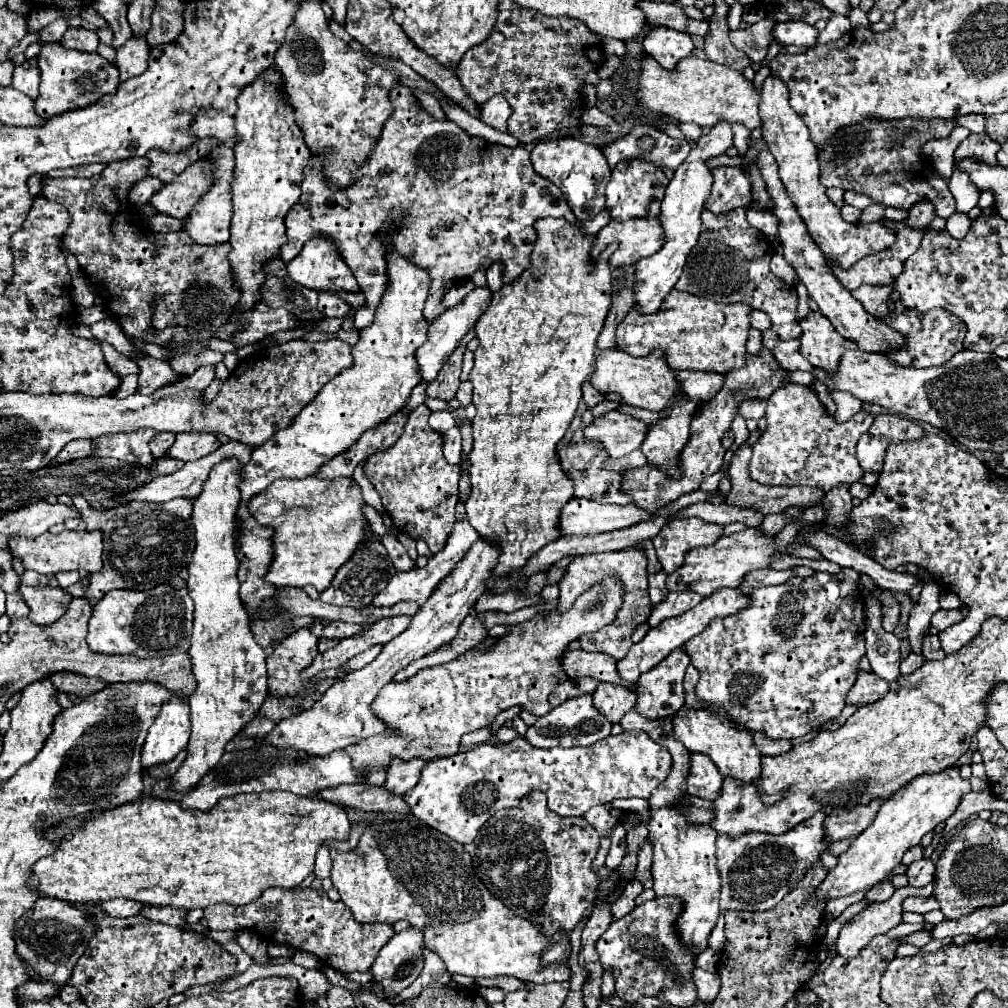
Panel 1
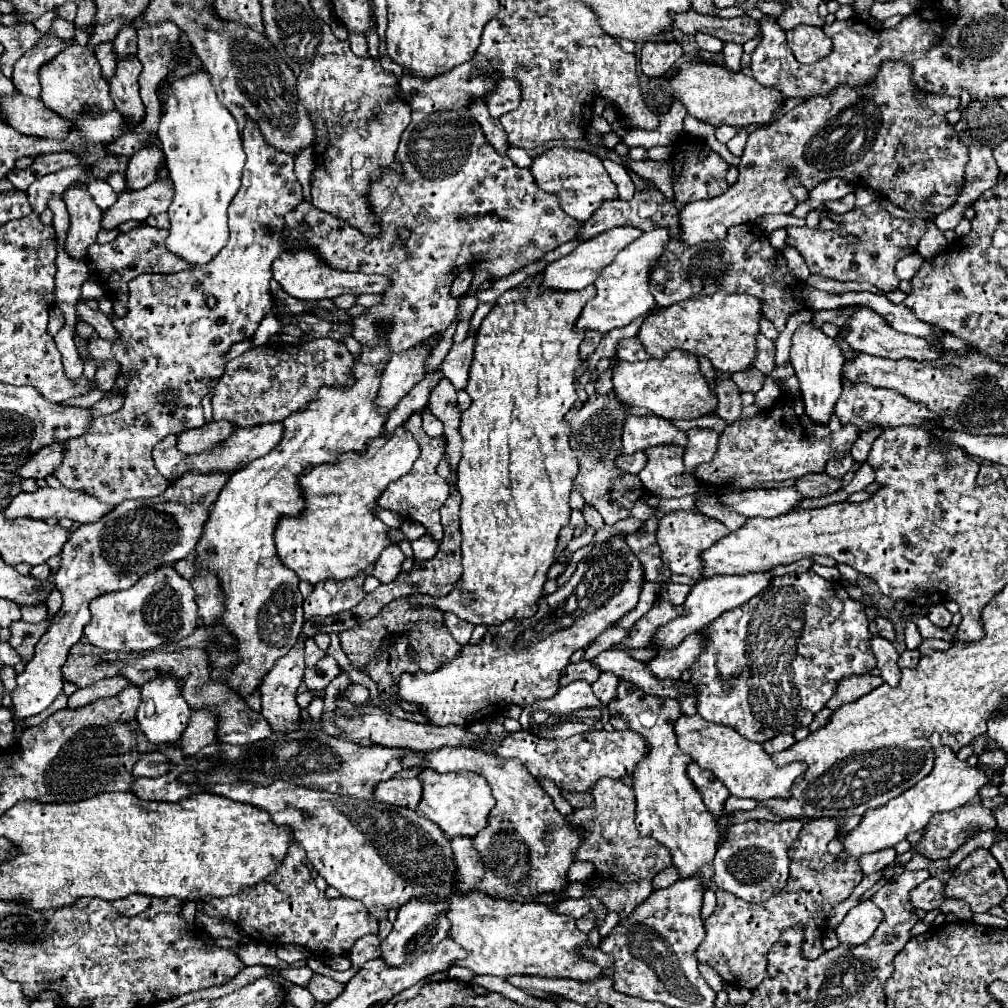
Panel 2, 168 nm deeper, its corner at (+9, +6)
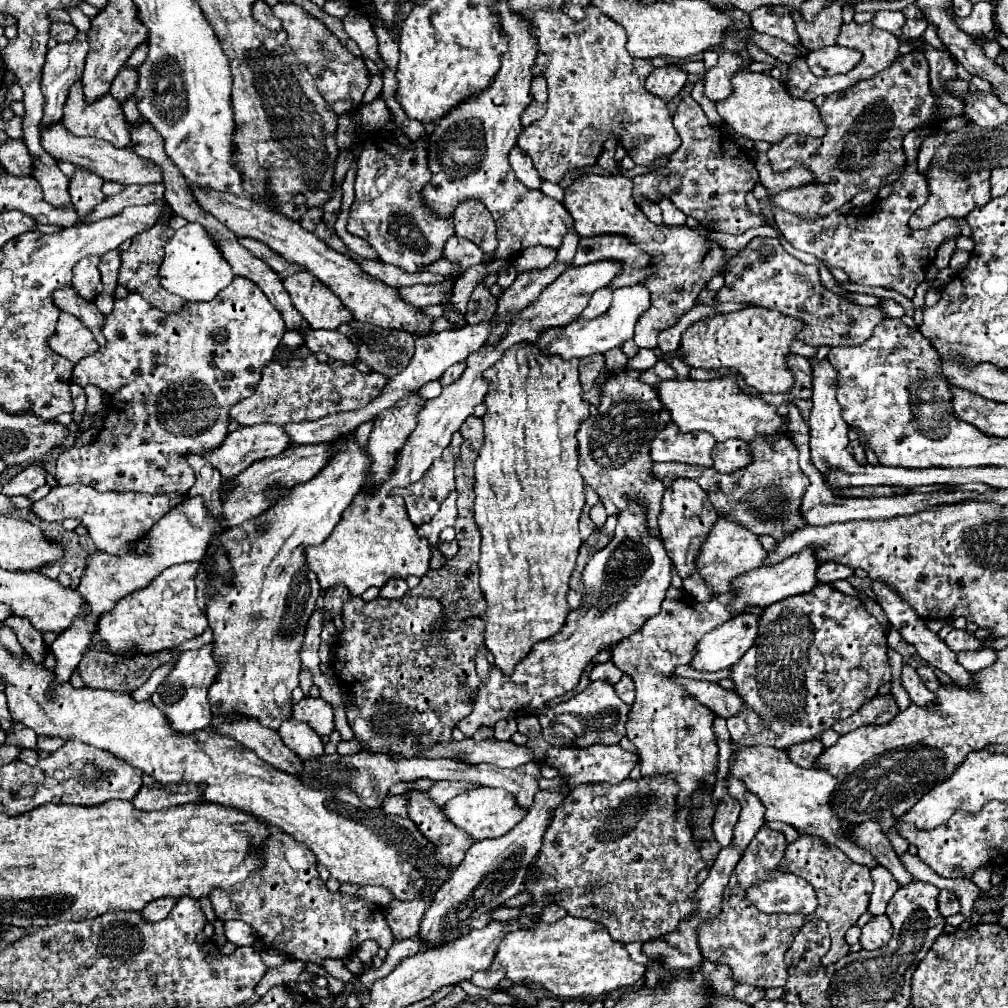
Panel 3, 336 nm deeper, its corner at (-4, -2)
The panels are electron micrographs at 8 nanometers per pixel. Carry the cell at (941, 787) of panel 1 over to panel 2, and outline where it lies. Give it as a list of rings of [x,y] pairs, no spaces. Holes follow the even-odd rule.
[[[939,748],[935,758],[935,768],[931,770],[929,776],[925,776],[919,784],[915,784],[915,788],[903,792],[903,796],[897,796],[895,800],[889,800],[885,806],[865,812],[861,816],[859,826],[843,836],[843,852],[837,856],[837,860],[839,862],[847,862],[849,858],[861,860],[863,854],[895,848],[901,840],[907,838],[907,834],[925,828],[933,814],[965,806],[969,800],[977,796],[977,790],[987,782],[989,778],[981,770],[971,768],[967,762],[957,760],[951,748]]]

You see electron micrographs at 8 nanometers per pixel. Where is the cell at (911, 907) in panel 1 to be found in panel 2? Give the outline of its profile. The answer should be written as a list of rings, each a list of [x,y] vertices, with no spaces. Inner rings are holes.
[[[929,878],[919,888],[911,890],[911,904],[925,912],[939,908],[943,902],[943,882],[937,878]]]

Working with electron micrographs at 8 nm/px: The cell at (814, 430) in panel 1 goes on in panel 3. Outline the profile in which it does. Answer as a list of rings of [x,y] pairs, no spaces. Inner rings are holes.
[[[758,436],[750,448],[754,462],[734,474],[718,474],[714,468],[700,468],[678,462],[656,462],[654,474],[664,482],[666,488],[676,478],[696,480],[698,486],[708,494],[718,516],[728,516],[756,536],[768,534],[780,540],[780,536],[792,532],[792,528],[806,526],[804,520],[800,520],[800,500],[804,498],[804,490],[810,482],[800,466],[796,466],[796,446],[788,436],[780,436],[772,446],[762,436]]]

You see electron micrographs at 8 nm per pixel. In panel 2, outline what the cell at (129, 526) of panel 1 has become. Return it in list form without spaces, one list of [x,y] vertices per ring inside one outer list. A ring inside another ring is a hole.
[[[195,472],[183,476],[169,484],[163,496],[125,500],[101,520],[81,524],[71,532],[61,554],[61,568],[55,574],[55,586],[63,594],[61,612],[49,624],[47,634],[37,642],[33,660],[17,676],[17,688],[11,692],[15,724],[13,742],[19,742],[19,736],[25,730],[25,720],[49,708],[63,692],[61,666],[65,664],[69,648],[83,636],[83,628],[89,620],[89,602],[105,592],[127,590],[143,574],[153,572],[163,564],[175,564],[177,560],[187,558],[195,550],[195,544],[203,534],[203,522],[209,516],[209,508],[217,500],[227,478],[229,474],[219,472]]]

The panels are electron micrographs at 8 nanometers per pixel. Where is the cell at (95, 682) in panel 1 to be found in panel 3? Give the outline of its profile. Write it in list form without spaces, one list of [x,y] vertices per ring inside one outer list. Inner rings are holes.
[[[86,650],[80,664],[78,664],[78,672],[82,676],[84,686],[88,688],[102,688],[102,690],[122,690],[122,692],[132,692],[136,688],[140,688],[148,678],[150,672],[156,670],[158,666],[166,664],[166,662],[176,662],[180,654],[174,654],[172,650],[164,650],[164,652],[154,652],[148,656],[130,656],[130,658],[122,658],[122,656],[114,656],[114,654],[106,654],[106,652],[94,652],[94,650]]]

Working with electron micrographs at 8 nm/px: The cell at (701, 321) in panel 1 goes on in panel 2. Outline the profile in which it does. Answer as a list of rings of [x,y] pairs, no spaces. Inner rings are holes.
[[[715,292],[711,296],[693,296],[667,308],[655,308],[637,332],[637,340],[653,358],[665,356],[673,348],[687,350],[699,358],[709,358],[719,372],[741,372],[755,358],[755,334],[759,332],[761,302],[747,294]]]

